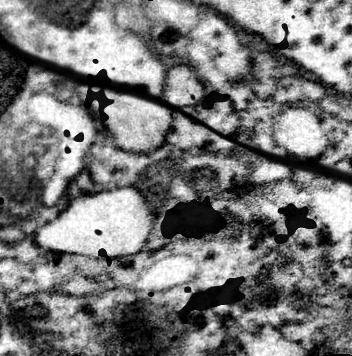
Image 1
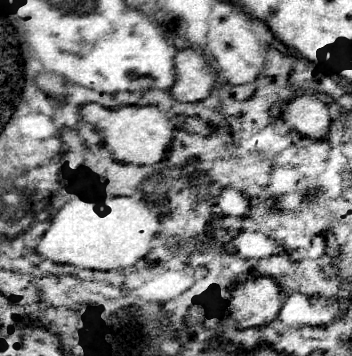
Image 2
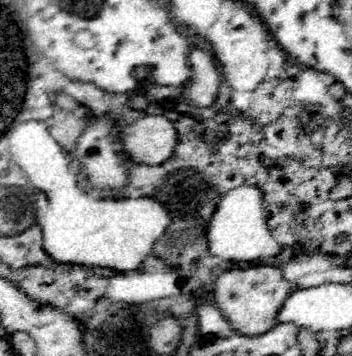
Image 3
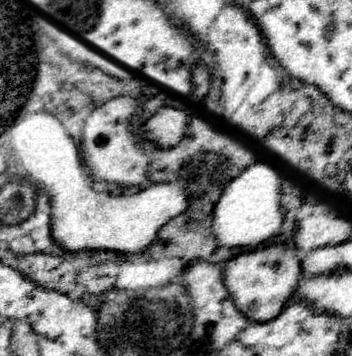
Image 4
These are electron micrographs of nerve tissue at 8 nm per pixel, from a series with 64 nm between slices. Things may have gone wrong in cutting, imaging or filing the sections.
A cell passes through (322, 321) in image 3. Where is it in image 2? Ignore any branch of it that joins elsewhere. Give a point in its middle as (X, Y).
(299, 310)

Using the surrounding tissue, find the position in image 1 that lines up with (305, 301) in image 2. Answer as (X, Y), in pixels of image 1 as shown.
(309, 291)

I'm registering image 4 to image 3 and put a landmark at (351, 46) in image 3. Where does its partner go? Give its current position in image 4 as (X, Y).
(344, 58)

